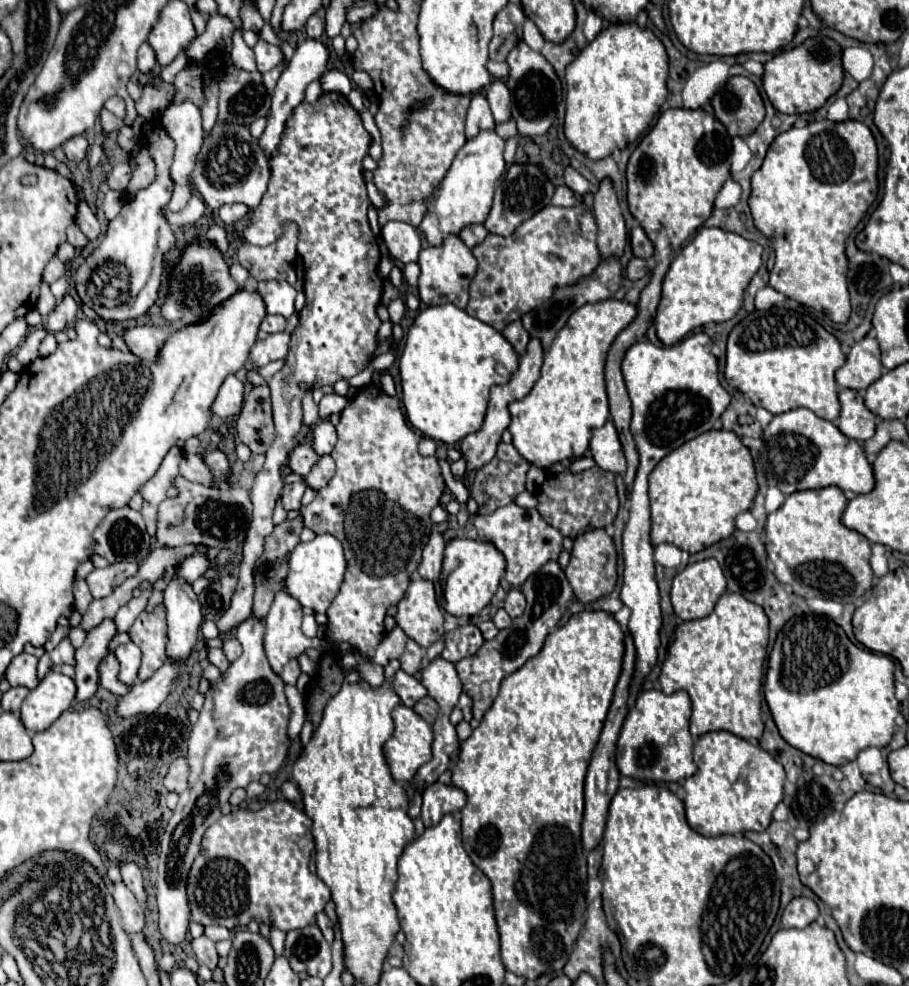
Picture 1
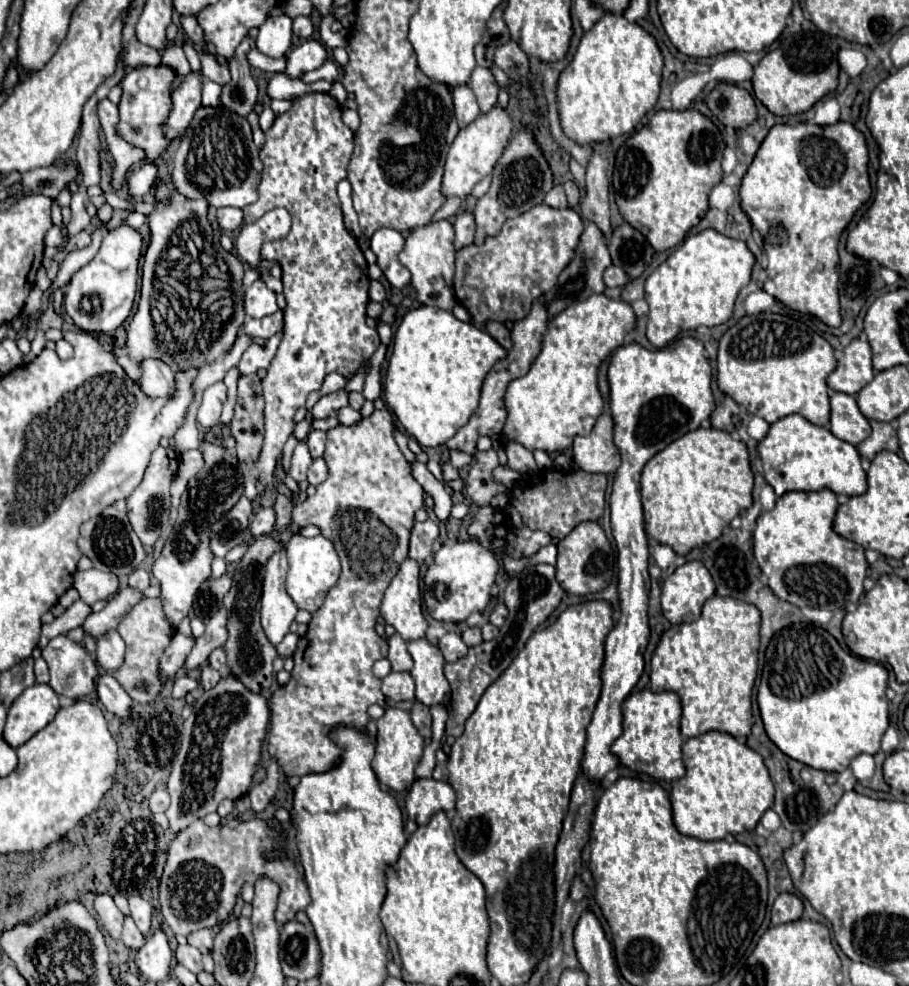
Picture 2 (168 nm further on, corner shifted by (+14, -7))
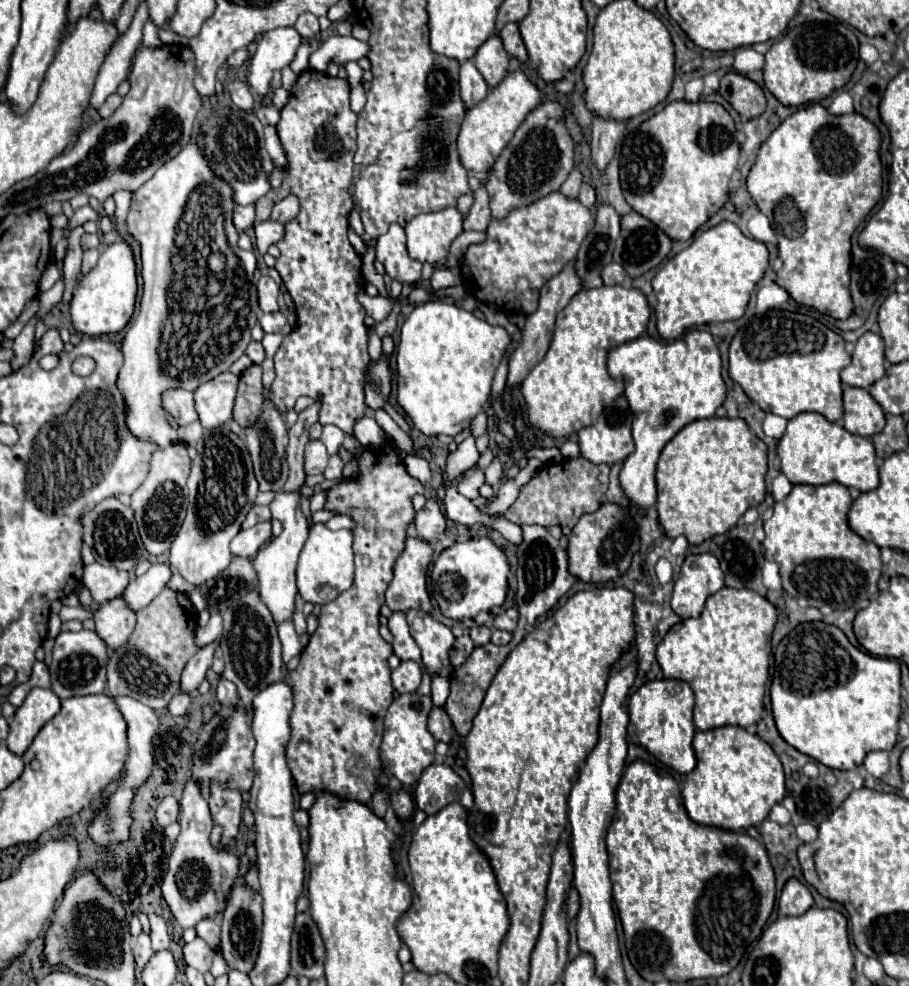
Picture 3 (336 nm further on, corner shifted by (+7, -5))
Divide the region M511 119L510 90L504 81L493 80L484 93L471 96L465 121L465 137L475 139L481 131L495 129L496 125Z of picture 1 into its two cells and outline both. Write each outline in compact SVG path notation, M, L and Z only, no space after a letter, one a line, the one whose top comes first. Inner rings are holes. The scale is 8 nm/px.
M493 80L484 90L494 122L497 125L506 123L511 119L511 96L510 90L504 81Z
M478 92L476 95L471 96L465 121L466 139L475 139L481 131L495 129L496 125L489 103L485 99L485 94Z

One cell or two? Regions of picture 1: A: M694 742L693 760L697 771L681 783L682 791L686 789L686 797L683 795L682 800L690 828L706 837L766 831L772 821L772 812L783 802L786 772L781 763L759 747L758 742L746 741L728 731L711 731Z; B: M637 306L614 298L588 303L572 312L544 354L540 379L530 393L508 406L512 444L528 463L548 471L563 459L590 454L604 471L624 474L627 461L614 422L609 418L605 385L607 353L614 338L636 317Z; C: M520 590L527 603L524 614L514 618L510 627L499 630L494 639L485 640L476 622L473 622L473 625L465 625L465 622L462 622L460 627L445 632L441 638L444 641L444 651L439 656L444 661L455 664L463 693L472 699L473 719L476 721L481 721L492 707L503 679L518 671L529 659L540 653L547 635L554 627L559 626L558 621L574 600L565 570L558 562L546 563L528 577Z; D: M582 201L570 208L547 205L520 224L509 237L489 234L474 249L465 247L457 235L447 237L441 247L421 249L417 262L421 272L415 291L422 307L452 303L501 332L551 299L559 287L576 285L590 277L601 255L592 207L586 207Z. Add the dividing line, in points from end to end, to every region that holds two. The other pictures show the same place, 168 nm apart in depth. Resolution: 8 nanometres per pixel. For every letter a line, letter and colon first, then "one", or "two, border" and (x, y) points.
A: one
B: two, border (609, 418), (591, 433), (588, 452)
C: two, border (485, 640), (473, 656), (461, 658), (455, 664)
D: two, border (471, 249), (471, 253), (476, 261), (476, 272), (469, 283), (468, 302), (465, 309)

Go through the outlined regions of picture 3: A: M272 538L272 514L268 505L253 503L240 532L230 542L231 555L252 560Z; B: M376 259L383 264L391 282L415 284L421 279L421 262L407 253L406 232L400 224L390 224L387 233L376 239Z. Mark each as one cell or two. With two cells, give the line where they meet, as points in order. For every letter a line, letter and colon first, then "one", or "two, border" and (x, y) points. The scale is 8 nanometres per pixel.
A: two, border (271, 521), (259, 521), (246, 529), (240, 530)
B: one

